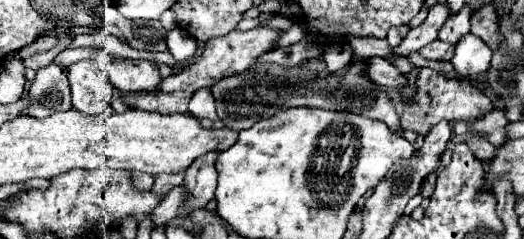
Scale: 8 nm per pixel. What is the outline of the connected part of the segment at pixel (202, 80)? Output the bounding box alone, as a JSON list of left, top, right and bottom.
[116,28,280,114]

